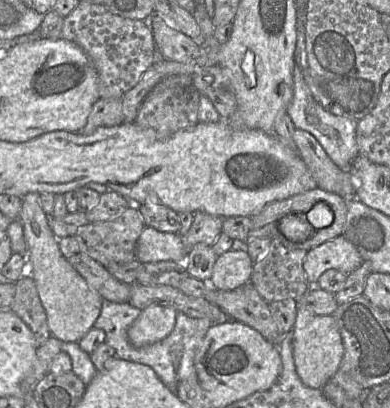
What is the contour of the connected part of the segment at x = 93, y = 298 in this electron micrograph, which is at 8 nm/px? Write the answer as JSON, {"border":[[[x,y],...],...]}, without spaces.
{"border":[[[32,192],[21,197],[20,222],[26,241],[24,262],[29,260],[32,264],[32,278],[52,336],[63,342],[78,342],[94,326],[100,315],[103,298],[88,286],[61,253],[58,238],[53,234],[48,216],[41,208],[39,194]]]}

